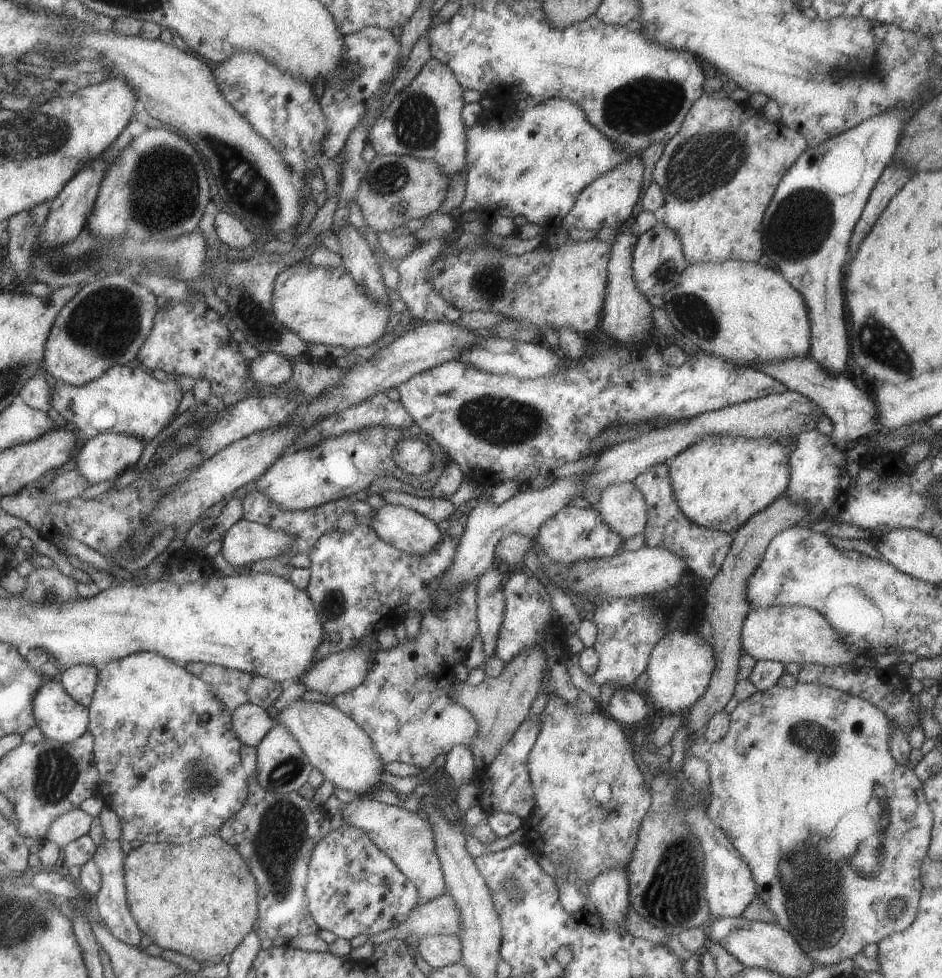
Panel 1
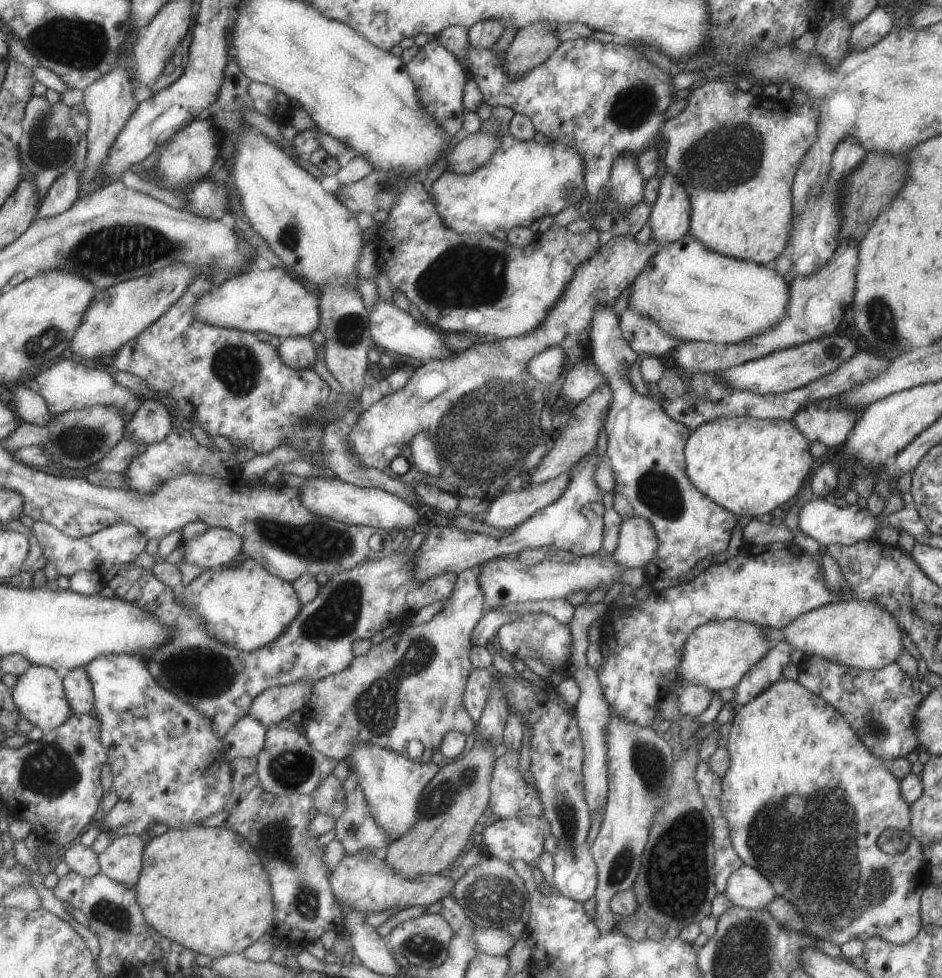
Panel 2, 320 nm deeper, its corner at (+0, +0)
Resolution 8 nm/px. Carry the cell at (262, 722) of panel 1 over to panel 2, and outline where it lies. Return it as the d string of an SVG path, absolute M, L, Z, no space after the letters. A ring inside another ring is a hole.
M249 714L239 718L221 738L225 760L256 757L263 748L265 733L266 728Z

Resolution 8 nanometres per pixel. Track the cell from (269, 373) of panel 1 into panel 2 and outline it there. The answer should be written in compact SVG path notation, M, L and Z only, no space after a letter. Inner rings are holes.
M285 337L277 348L280 359L294 369L311 369L319 360L316 344L307 337Z

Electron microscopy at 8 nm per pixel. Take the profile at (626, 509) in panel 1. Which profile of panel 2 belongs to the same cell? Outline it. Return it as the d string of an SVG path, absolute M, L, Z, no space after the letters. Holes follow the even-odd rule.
M641 517L626 518L621 521L618 543L611 554L612 561L622 570L643 568L653 560L658 547L653 527Z

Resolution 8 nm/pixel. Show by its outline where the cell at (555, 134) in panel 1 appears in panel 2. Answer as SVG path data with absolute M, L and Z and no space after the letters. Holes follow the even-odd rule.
M505 135L500 138L500 147L483 166L466 175L446 170L432 183L429 192L439 218L455 233L492 235L495 230L505 232L513 227L528 227L538 218L548 214L554 216L573 205L579 206L585 198L583 171L582 156L570 146L549 140L541 145L534 140L520 141Z

